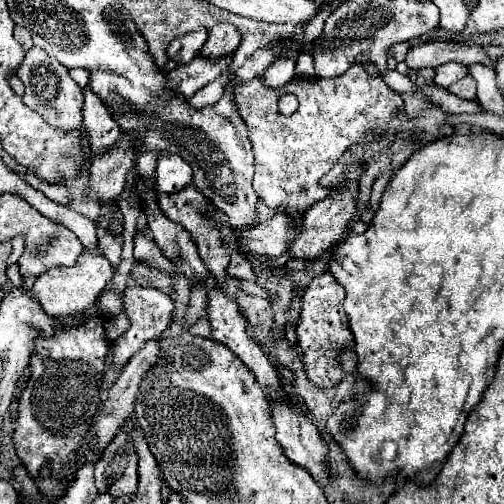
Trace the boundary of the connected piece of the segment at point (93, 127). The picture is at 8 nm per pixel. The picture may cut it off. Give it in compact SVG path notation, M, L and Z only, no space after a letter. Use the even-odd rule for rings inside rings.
M90 84L84 88L84 126L90 132L92 152L104 152L118 138L120 126L114 122L108 106L90 90Z

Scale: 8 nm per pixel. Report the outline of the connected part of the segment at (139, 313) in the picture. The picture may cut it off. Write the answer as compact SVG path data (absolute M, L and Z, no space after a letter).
M128 286L124 290L124 308L126 308L126 316L130 320L130 328L118 336L116 346L114 346L114 368L108 368L110 374L106 374L104 382L110 388L110 384L114 384L116 376L120 374L122 366L148 342L158 338L174 320L174 302L168 294L154 290L154 288L140 288L140 286Z

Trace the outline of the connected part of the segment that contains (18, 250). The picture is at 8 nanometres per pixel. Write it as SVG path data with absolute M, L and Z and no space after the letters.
M18 236L12 240L12 253L7 260L7 266L17 263L19 257L24 252L24 246L24 238L22 236Z

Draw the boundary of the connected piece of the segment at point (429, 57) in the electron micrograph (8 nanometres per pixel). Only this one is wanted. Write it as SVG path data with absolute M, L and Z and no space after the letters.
M434 42L434 44L414 46L410 48L404 62L408 68L414 68L414 70L422 70L428 66L436 68L446 62L460 62L464 66L470 66L470 64L484 64L490 68L496 66L496 58L490 58L482 46L454 44L454 42Z

